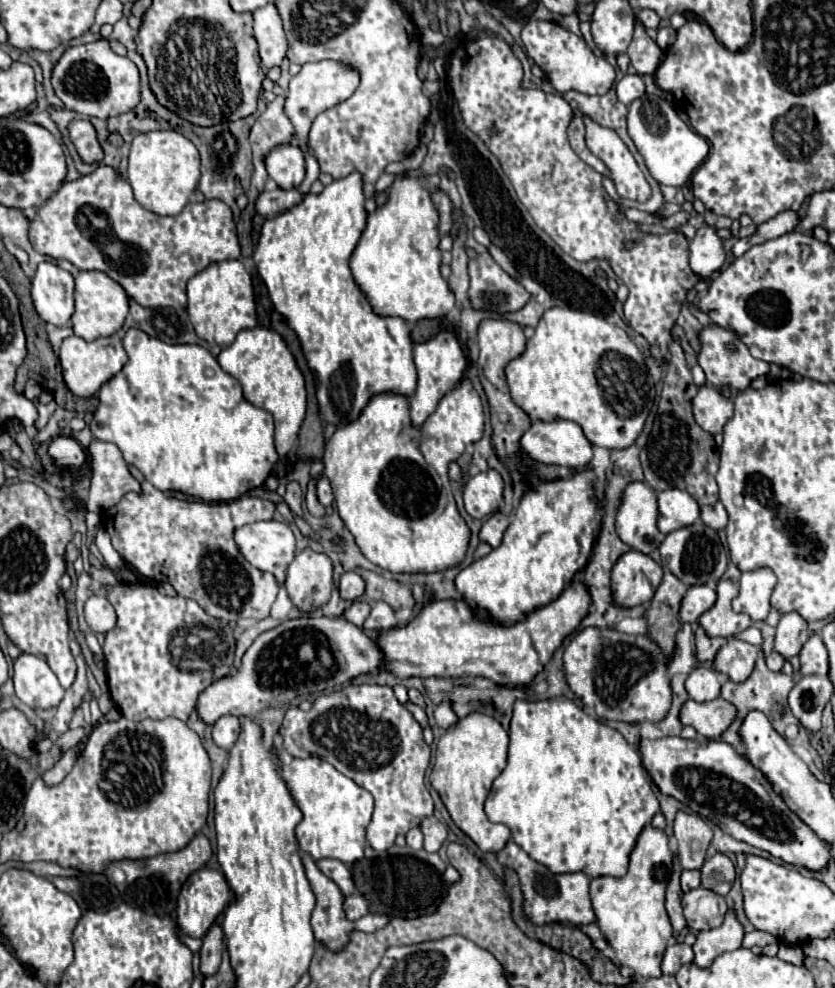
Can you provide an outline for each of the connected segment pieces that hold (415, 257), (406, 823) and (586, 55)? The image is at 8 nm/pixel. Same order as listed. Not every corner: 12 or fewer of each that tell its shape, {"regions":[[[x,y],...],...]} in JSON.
{"regions":[[[415,177],[387,189],[349,267],[375,315],[441,319],[439,215]],[[349,685],[283,719],[285,751],[375,797],[389,849],[433,815],[431,749],[391,687]],[[527,21],[527,55],[559,93],[605,95],[615,69],[583,37]]]}

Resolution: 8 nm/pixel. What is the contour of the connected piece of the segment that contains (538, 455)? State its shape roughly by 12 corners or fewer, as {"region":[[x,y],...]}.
{"region":[[533,421],[521,447],[533,461],[589,465],[593,445],[577,423]]}

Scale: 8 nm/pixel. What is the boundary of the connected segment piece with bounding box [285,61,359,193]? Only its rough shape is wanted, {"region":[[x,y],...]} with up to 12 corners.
{"region":[[335,61],[305,63],[291,79],[285,115],[305,155],[301,193],[319,165],[309,153],[313,119],[349,99],[359,75]]}

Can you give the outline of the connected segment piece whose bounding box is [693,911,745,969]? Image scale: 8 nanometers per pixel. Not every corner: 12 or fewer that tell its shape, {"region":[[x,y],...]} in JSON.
{"region":[[729,911],[717,929],[701,931],[693,943],[695,965],[709,967],[715,957],[735,951],[743,925]]}

